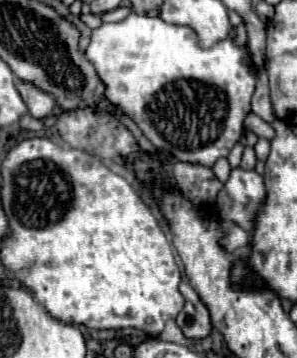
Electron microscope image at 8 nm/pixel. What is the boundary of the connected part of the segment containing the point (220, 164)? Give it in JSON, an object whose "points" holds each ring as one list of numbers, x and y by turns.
{"points":[[221,157,219,161,215,161,215,165,213,165,213,173,219,177,219,181,227,181,227,177,229,177,229,173,231,173,231,167,229,167,229,161,225,159,225,157]]}

